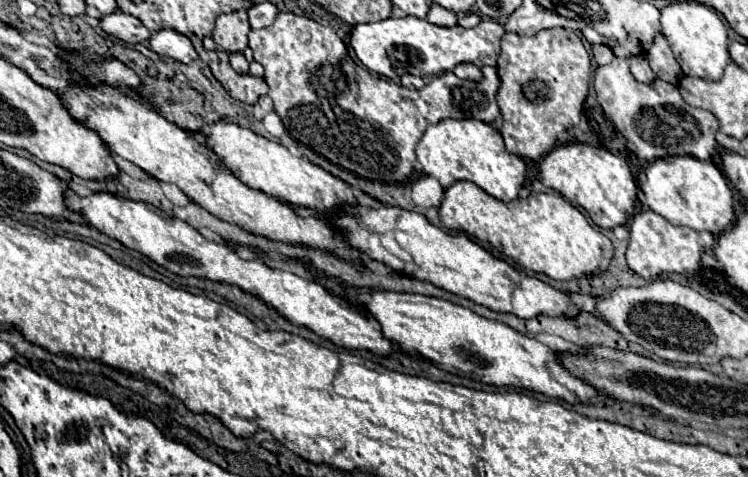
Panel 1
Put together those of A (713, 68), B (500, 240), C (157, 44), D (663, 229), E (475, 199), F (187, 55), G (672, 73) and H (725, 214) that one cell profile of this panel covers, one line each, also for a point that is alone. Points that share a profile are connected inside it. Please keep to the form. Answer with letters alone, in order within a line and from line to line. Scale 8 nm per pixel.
A
B E
C F
D
G
H

